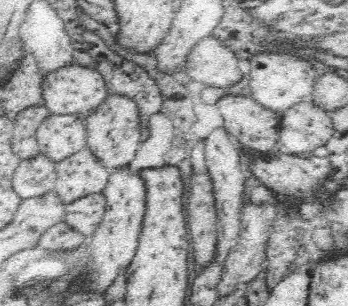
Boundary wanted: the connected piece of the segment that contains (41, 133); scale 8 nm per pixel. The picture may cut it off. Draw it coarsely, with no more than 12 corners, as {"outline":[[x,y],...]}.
{"outline":[[49,114],[37,129],[55,164],[86,147],[71,115]]}

